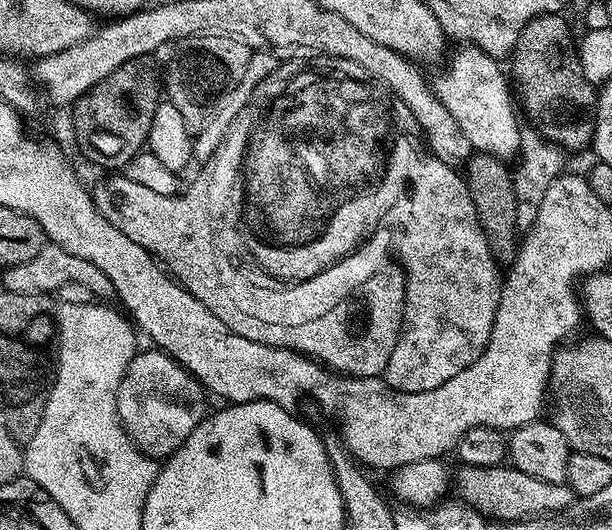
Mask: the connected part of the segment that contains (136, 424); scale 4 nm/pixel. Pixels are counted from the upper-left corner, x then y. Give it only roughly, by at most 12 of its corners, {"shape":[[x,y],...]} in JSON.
{"shape":[[136,351],[117,414],[152,458],[172,456],[208,411],[172,356]]}

